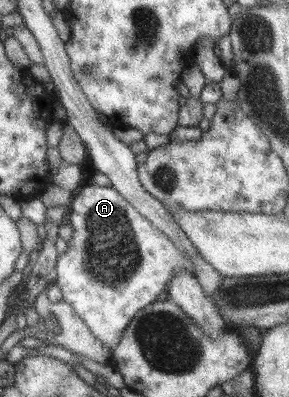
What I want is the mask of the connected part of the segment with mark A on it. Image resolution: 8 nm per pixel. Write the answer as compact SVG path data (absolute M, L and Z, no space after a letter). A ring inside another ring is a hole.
M90 181L75 193L69 205L68 222L74 234L67 241L67 253L58 256L59 269L55 271L56 282L62 290L63 300L69 302L76 314L90 327L92 334L110 350L114 349L132 317L145 306L166 292L177 272L185 270L196 276L191 260L158 230L143 214L130 204L114 187L99 186Z

